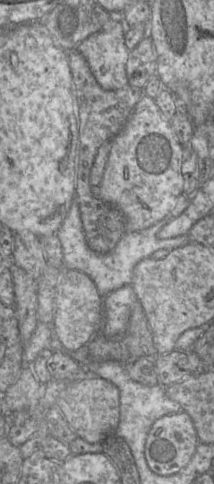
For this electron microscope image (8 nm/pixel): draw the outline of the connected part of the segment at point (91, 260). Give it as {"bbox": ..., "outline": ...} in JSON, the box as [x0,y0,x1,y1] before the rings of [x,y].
{"bbox":[57,198,191,298],"outline":[[[74,198],[68,214],[57,231],[62,246],[63,268],[78,270],[87,274],[96,285],[100,296],[104,298],[111,292],[118,290],[125,285],[131,284],[134,267],[141,260],[151,257],[155,251],[160,249],[168,249],[172,251],[191,243],[188,235],[181,235],[169,239],[157,238],[158,231],[168,222],[169,219],[170,218],[164,219],[141,231],[126,232],[112,251],[105,255],[101,255],[92,251],[87,245],[79,205]]]}

